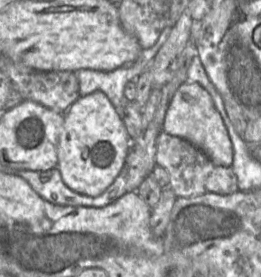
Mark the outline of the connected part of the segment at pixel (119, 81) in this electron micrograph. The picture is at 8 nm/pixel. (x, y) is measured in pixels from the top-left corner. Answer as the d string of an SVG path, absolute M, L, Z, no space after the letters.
M171 26L165 27L155 44L142 50L139 57L128 66L119 67L112 71L80 69L75 71L79 82L80 96L86 96L94 91L102 91L107 95L115 109L125 104L124 88L129 81L134 81L145 71L154 59L158 50L167 40Z

